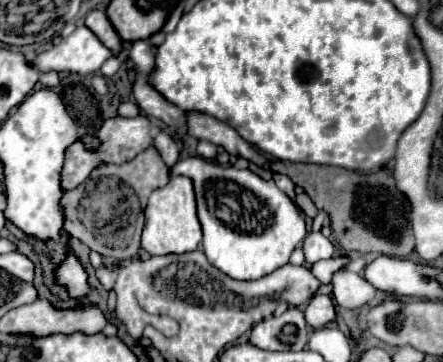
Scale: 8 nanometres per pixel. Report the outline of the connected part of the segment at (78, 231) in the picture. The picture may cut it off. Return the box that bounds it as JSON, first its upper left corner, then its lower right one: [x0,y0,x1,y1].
[60,146,170,260]

